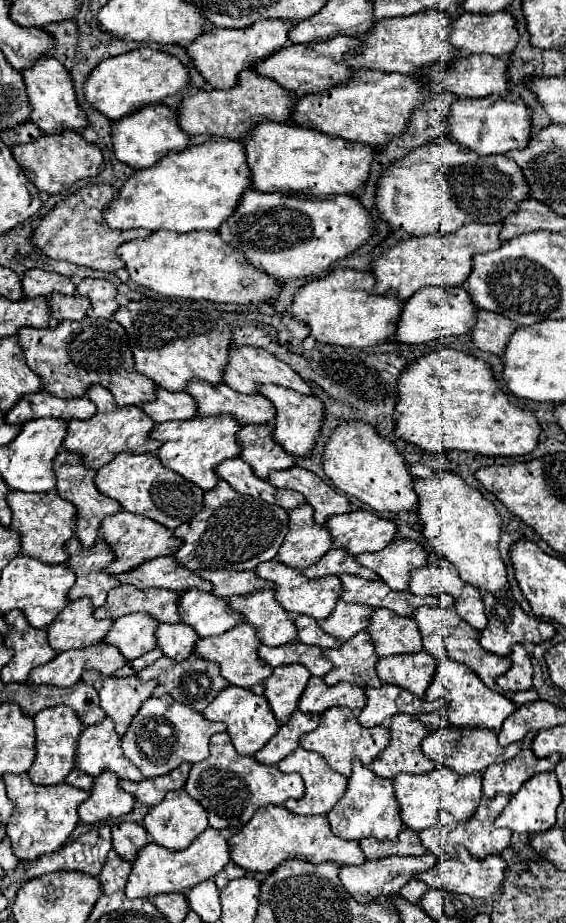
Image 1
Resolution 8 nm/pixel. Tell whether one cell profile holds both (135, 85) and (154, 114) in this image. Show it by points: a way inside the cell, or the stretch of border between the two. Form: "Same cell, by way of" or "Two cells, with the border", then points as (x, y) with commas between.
Two cells, with the border (113, 122), (123, 119), (126, 115), (134, 114), (134, 111), (139, 111), (142, 107), (161, 104)

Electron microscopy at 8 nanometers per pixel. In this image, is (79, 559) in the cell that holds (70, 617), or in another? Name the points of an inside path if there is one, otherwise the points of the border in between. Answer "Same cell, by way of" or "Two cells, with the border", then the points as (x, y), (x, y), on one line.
Two cells, with the border (70, 601), (77, 601), (82, 597), (89, 597), (92, 600), (92, 605), (94, 605), (95, 608)

